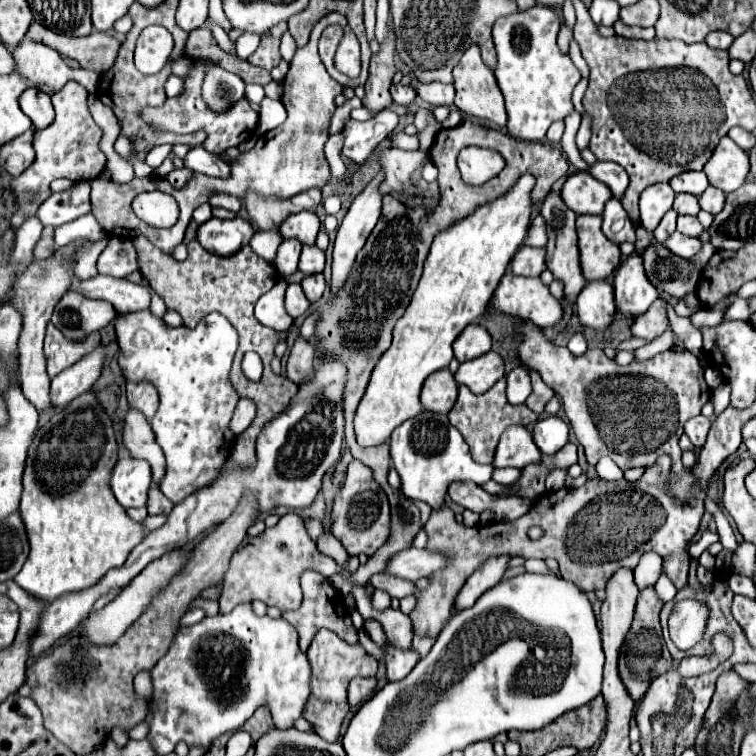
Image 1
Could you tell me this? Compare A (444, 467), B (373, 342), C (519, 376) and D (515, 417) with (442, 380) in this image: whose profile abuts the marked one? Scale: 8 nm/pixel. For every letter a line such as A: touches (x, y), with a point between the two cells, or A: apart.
A: touches (435, 412)
B: apart
C: apart
D: touches (455, 402)

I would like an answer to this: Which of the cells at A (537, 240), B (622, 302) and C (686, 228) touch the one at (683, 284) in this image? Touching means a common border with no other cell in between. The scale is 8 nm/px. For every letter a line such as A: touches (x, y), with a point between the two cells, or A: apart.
A: apart
B: touches (648, 278)
C: apart

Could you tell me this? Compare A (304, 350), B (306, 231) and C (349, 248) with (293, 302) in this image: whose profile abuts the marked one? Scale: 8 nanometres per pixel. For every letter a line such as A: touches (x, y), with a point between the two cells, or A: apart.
A: apart
B: apart
C: apart

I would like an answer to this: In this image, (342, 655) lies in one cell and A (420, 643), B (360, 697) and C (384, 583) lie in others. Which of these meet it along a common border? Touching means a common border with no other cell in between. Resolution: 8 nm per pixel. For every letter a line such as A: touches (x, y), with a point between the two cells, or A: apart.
A: apart
B: touches (350, 681)
C: apart

